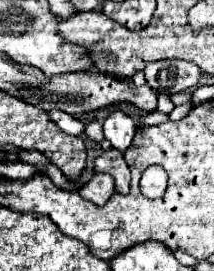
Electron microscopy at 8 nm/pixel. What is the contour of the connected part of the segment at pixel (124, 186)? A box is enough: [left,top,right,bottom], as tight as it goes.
[88,150,130,194]

